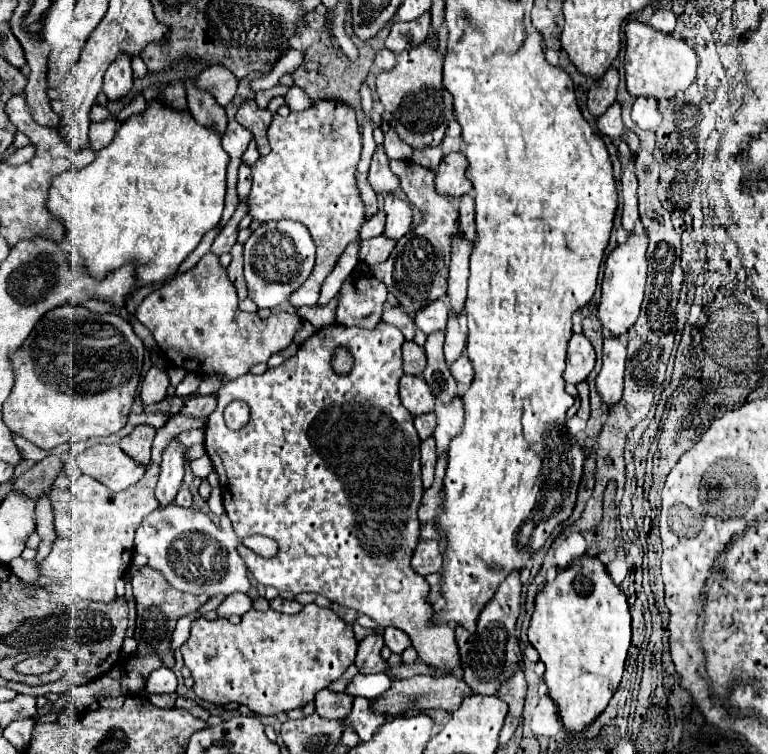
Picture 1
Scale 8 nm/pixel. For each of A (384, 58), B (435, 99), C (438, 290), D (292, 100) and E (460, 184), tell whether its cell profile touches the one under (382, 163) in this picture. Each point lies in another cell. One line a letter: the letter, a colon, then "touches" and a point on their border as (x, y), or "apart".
A: apart
B: apart
C: touches (394, 173)
D: apart
E: apart

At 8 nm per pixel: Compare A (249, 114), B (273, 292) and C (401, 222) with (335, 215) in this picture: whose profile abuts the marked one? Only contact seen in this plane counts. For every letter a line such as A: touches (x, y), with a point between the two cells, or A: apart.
A: touches (267, 137)
B: touches (313, 246)
C: apart

